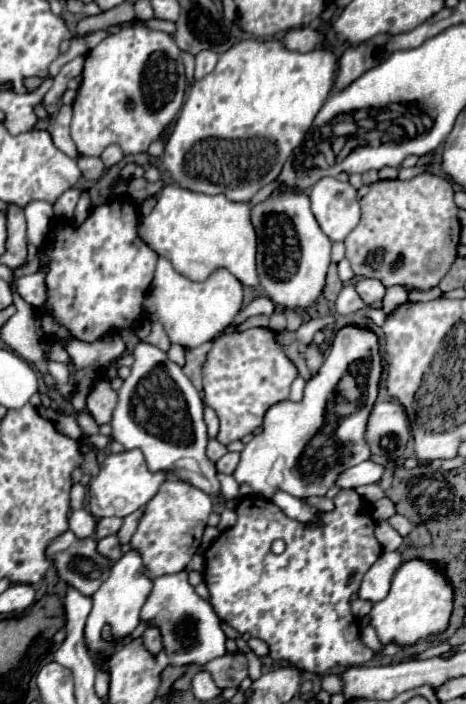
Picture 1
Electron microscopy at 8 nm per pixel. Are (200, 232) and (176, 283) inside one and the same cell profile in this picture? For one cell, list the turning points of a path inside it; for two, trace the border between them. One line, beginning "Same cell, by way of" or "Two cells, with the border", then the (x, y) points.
Two cells, with the border (159, 256), (168, 259), (175, 268), (175, 271), (198, 282), (205, 281), (215, 269), (224, 267), (235, 275), (246, 288)

